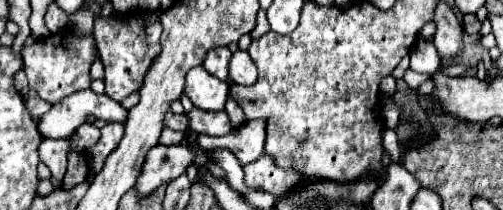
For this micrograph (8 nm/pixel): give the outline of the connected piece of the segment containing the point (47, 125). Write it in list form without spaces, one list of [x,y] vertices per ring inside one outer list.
[[[80,90],[54,104],[44,116],[40,116],[38,132],[44,138],[68,138],[78,126],[86,124],[88,118],[124,124],[128,110],[122,108],[120,102],[110,100],[106,94]]]

